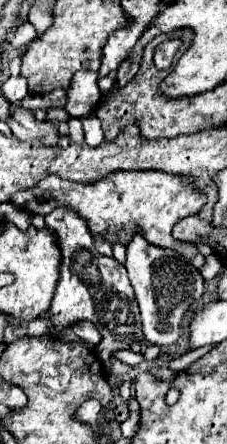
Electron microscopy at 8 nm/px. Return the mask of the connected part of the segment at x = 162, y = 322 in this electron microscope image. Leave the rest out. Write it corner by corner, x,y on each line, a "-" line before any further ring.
135,234
127,244
125,268
139,302
145,340
155,346
175,344
183,334
189,332
189,328
185,328
187,310
191,310
191,306
203,298
205,280
201,272
193,270
193,266
189,266
189,262
185,262
185,258
179,254
173,254
173,250
145,242
141,234

